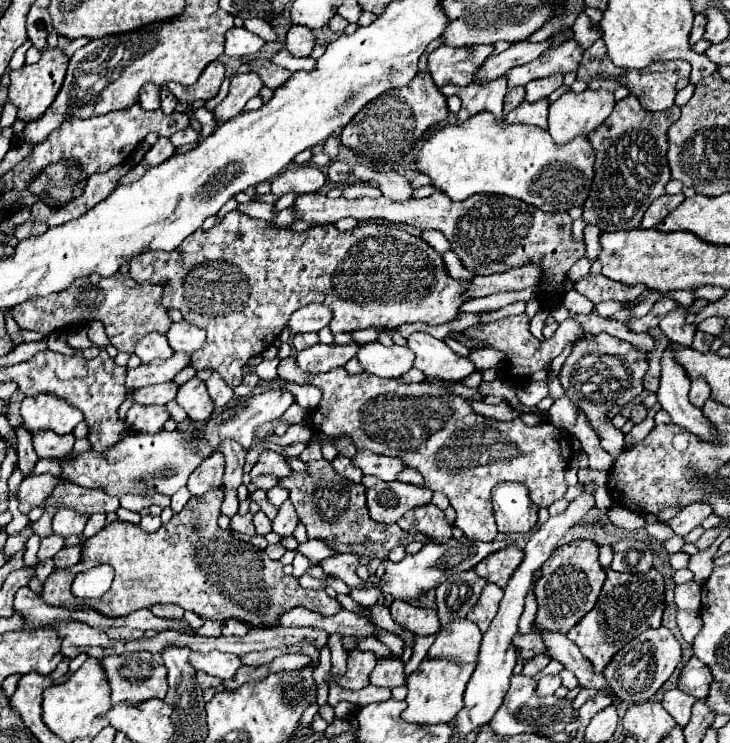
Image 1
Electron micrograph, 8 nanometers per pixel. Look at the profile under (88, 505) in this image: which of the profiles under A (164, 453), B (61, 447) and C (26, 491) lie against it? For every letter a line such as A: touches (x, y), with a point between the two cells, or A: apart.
A: touches (95, 488)
B: apart
C: touches (51, 493)

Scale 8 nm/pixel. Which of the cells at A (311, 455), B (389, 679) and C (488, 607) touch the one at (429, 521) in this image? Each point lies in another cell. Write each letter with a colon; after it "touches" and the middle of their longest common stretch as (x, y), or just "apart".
A: touches (403, 530)
B: apart
C: apart

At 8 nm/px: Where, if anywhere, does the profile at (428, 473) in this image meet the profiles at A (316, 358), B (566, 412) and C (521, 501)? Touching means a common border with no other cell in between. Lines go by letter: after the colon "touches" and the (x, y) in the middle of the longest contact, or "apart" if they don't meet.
A: touches (317, 372)
B: touches (556, 426)
C: touches (492, 501)

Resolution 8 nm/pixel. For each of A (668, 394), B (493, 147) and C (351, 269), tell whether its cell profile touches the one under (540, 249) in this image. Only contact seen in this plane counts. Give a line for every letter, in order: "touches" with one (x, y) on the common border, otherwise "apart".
A: apart
B: touches (500, 194)
C: touches (323, 224)

